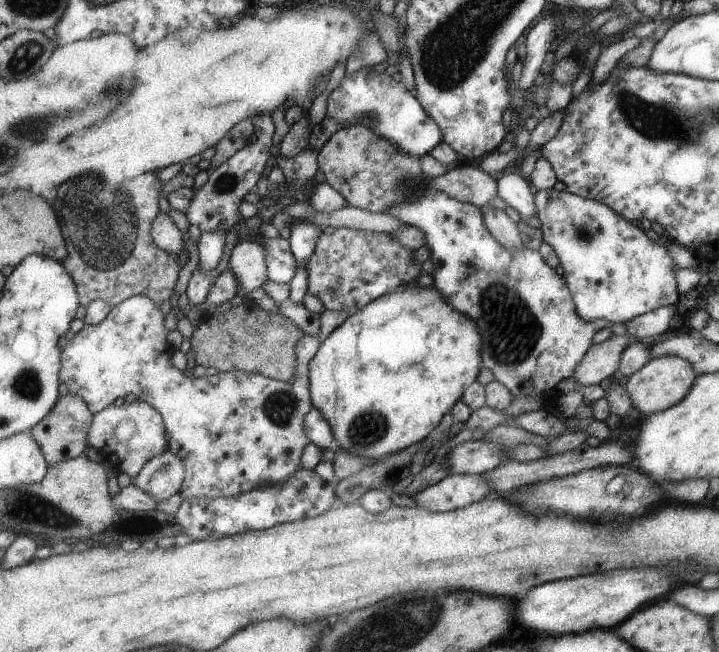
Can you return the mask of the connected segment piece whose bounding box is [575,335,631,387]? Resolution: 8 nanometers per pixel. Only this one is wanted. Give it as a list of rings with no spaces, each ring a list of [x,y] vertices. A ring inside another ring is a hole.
[[[612,335],[604,342],[592,343],[575,370],[580,386],[600,385],[604,379],[616,376],[621,354],[630,341],[628,335]]]

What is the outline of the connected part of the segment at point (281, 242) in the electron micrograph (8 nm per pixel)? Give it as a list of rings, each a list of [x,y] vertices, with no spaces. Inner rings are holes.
[[[262,236],[259,238],[259,245],[266,256],[267,278],[276,283],[287,283],[297,269],[297,260],[292,254],[289,240],[281,236],[275,239]]]

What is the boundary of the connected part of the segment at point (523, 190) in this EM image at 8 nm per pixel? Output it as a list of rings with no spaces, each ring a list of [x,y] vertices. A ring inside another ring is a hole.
[[[518,173],[504,174],[497,181],[497,195],[506,201],[507,206],[517,210],[522,220],[528,221],[533,216],[538,216],[534,192],[530,184],[522,176],[518,176]]]

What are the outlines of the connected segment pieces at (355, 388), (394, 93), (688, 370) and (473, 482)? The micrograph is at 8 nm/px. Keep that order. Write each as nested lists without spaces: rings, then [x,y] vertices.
[[[415,283],[402,290],[383,294],[382,297],[376,297],[370,304],[363,306],[362,309],[352,312],[341,325],[334,329],[333,333],[323,339],[314,358],[305,367],[306,374],[310,378],[313,406],[321,410],[324,418],[331,424],[334,438],[340,449],[347,450],[357,457],[379,460],[383,456],[397,453],[411,444],[425,440],[432,431],[436,430],[442,416],[450,411],[452,404],[456,404],[461,399],[460,396],[464,389],[476,380],[480,372],[480,362],[483,362],[483,358],[480,358],[480,346],[482,346],[482,334],[478,322],[456,310],[436,287],[426,288]]]
[[[369,66],[349,70],[340,86],[330,94],[327,102],[326,116],[343,125],[356,124],[363,115],[371,115],[377,119],[368,127],[370,130],[388,139],[404,154],[412,155],[414,160],[429,154],[437,142],[444,141],[439,123],[424,110],[414,92],[405,89],[392,75],[384,71],[376,74],[373,67]]]
[[[664,355],[650,359],[638,372],[623,380],[633,406],[647,416],[678,404],[691,392],[700,374],[693,364],[680,355]]]
[[[483,474],[448,475],[440,482],[428,485],[415,497],[418,507],[443,513],[471,505],[492,494],[489,481]]]

